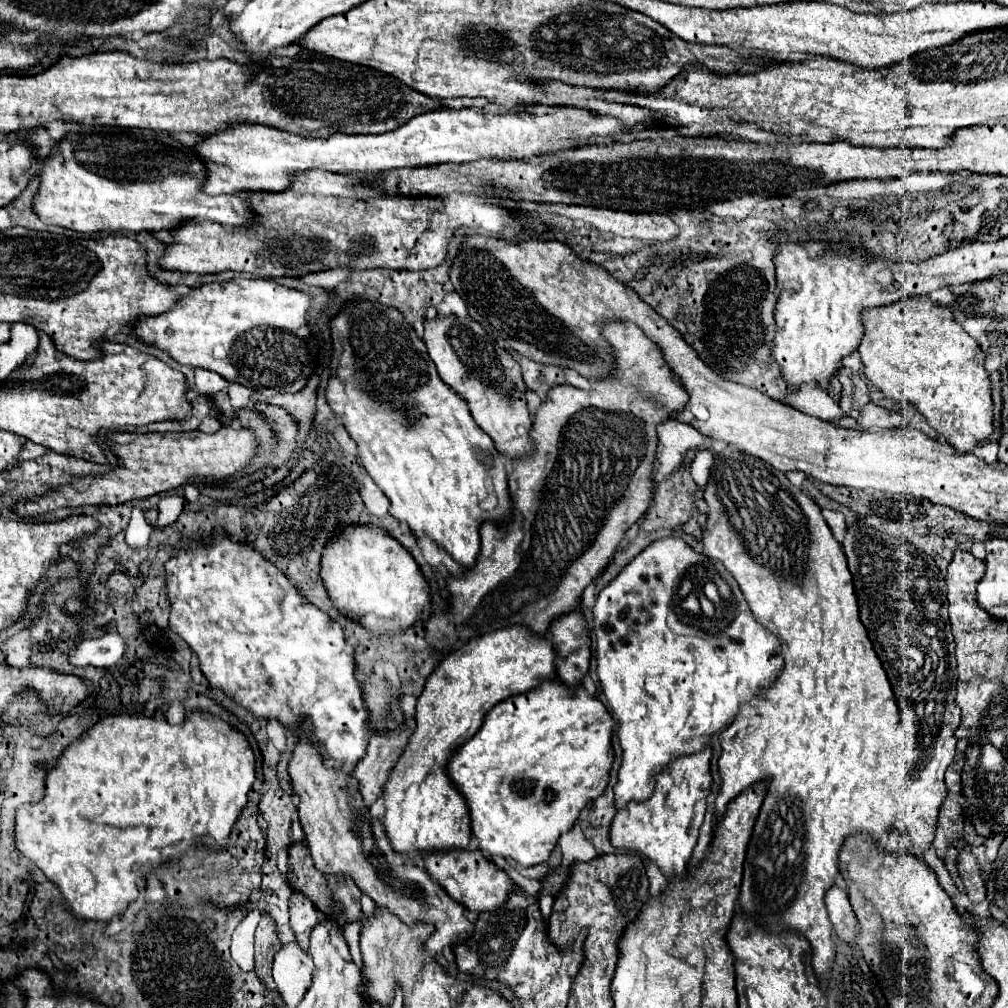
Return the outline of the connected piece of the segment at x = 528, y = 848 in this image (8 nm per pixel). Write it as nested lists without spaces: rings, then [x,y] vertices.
[[[543,682],[539,688],[531,690],[531,692],[525,692],[525,694],[519,694],[519,696],[511,696],[507,700],[503,700],[501,704],[493,706],[481,728],[477,730],[477,734],[473,738],[469,738],[467,742],[463,742],[449,758],[449,764],[447,764],[447,776],[451,778],[453,786],[463,794],[465,802],[467,802],[467,808],[469,808],[469,816],[471,816],[471,832],[473,836],[477,838],[479,842],[479,850],[485,854],[485,856],[503,856],[507,860],[515,860],[519,862],[523,868],[529,868],[529,866],[535,866],[535,864],[541,864],[549,858],[551,850],[555,848],[559,836],[567,830],[573,828],[575,820],[579,818],[581,810],[591,802],[595,800],[597,796],[601,796],[601,792],[605,790],[607,786],[607,780],[609,780],[609,770],[611,770],[611,764],[613,764],[613,748],[611,748],[611,734],[613,734],[613,716],[607,712],[607,708],[603,706],[601,700],[593,698],[587,694],[587,690],[583,686],[579,688],[567,688],[563,686],[561,682]]]

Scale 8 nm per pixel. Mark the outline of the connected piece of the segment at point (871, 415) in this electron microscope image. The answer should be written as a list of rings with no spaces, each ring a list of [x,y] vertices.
[[[867,404],[861,408],[861,416],[857,420],[861,430],[869,428],[899,428],[905,424],[905,418],[895,410],[885,410],[875,404]]]

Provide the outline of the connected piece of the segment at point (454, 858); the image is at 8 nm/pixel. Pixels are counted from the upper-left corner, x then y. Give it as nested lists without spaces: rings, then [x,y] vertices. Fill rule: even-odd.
[[[451,850],[445,854],[429,854],[429,858],[425,858],[423,864],[431,878],[435,878],[435,882],[439,882],[453,900],[457,900],[473,912],[499,910],[501,906],[505,906],[513,892],[519,892],[519,886],[491,860],[483,858],[479,850]]]

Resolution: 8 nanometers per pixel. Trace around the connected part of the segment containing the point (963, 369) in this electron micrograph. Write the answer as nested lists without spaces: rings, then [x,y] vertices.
[[[921,296],[921,298],[905,298],[905,300],[899,300],[891,306],[881,306],[881,308],[871,308],[871,310],[865,310],[863,312],[863,322],[865,322],[865,334],[861,338],[861,344],[857,348],[859,356],[861,356],[861,362],[865,366],[865,376],[891,400],[895,402],[909,402],[913,404],[925,418],[927,418],[927,424],[931,428],[935,428],[941,436],[947,438],[947,442],[957,450],[957,452],[973,452],[983,440],[987,440],[991,434],[993,434],[993,400],[991,400],[991,378],[985,370],[985,358],[987,358],[987,352],[983,352],[979,348],[979,344],[963,330],[963,326],[955,320],[953,312],[945,306],[937,306],[933,304],[931,300],[927,300],[927,296]]]

